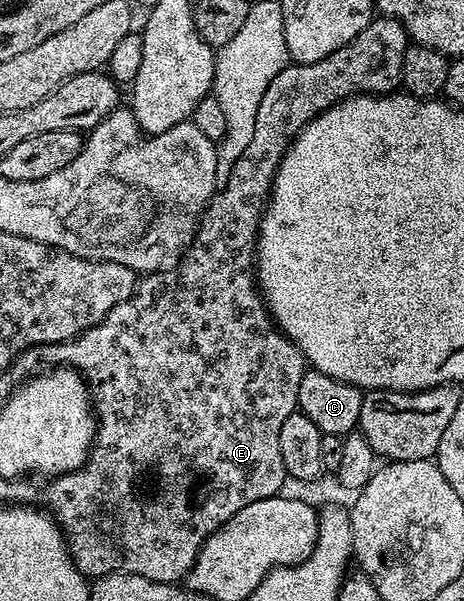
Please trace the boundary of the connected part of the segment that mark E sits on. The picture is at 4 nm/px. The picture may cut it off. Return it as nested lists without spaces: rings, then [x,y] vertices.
[[[375,16],[364,30],[357,32],[357,36],[353,36],[353,40],[345,44],[345,48],[329,52],[325,60],[296,62],[277,72],[269,88],[265,88],[265,96],[261,96],[261,105],[257,108],[257,121],[253,124],[253,137],[249,139],[249,148],[241,152],[237,164],[233,164],[229,172],[229,180],[222,183],[211,197],[210,204],[199,220],[195,239],[183,251],[179,265],[174,267],[173,272],[156,270],[154,274],[140,277],[129,300],[117,304],[117,308],[110,310],[93,328],[89,328],[69,342],[52,342],[51,345],[44,346],[38,351],[40,364],[47,366],[43,368],[63,365],[71,367],[86,379],[87,389],[90,391],[90,401],[97,425],[87,462],[79,470],[59,474],[44,481],[43,491],[39,494],[40,503],[38,502],[38,505],[50,511],[55,521],[59,523],[59,529],[67,539],[67,551],[71,553],[71,561],[88,579],[104,578],[106,574],[136,574],[154,582],[182,583],[193,568],[195,557],[199,555],[204,540],[210,534],[217,532],[217,528],[221,528],[230,518],[237,516],[241,508],[257,500],[276,497],[282,491],[279,489],[282,488],[283,482],[288,481],[285,464],[281,460],[281,424],[285,424],[285,420],[289,420],[289,416],[296,413],[299,405],[297,388],[301,388],[305,359],[303,353],[275,325],[275,319],[267,310],[267,303],[263,301],[263,295],[259,292],[255,272],[255,244],[259,217],[263,215],[263,208],[271,197],[271,183],[275,181],[279,161],[283,159],[283,153],[291,147],[291,141],[299,135],[303,126],[333,104],[351,97],[356,92],[378,96],[398,91],[403,81],[401,64],[405,60],[405,48],[408,45],[407,29],[397,19]]]

